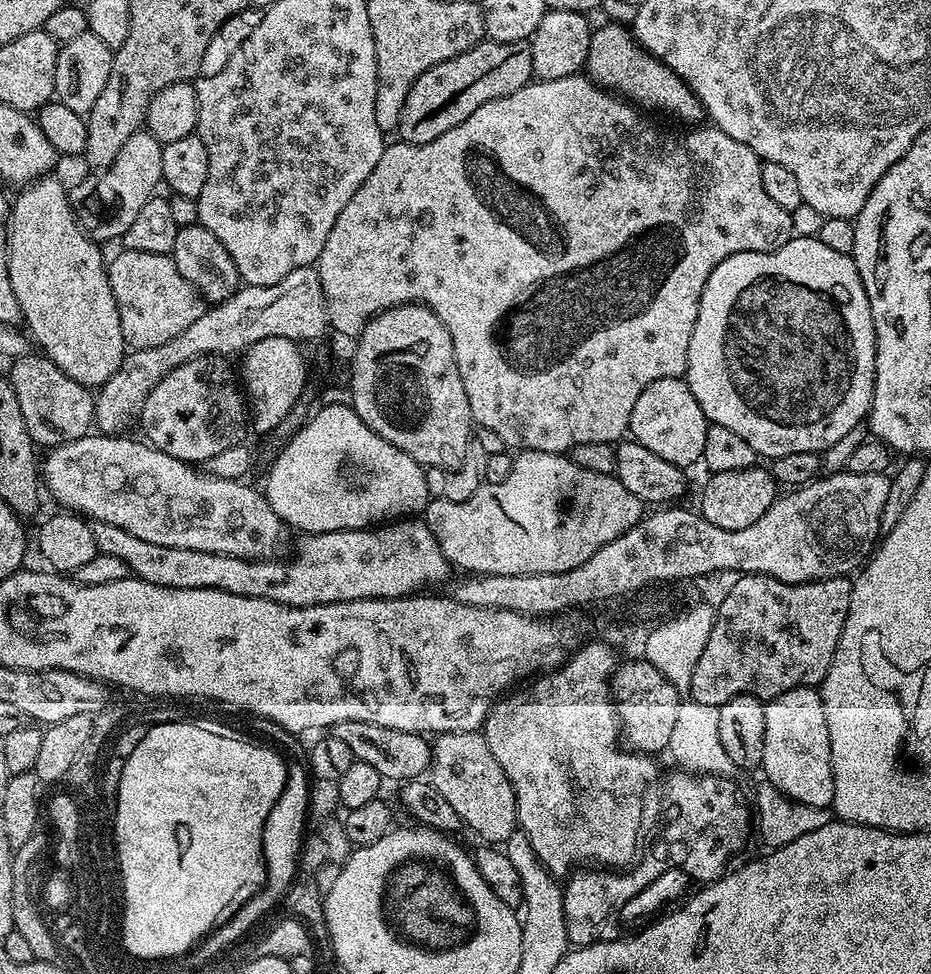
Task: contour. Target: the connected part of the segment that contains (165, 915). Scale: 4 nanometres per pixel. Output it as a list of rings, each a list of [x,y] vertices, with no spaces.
[[[154,723],[152,736],[144,744],[136,747],[135,754],[130,754],[128,769],[122,770],[120,783],[120,861],[122,878],[128,880],[128,945],[132,950],[156,952],[180,952],[188,940],[203,941],[203,936],[214,929],[214,917],[228,896],[248,880],[260,880],[260,824],[264,824],[264,815],[274,810],[274,802],[282,794],[288,776],[288,764],[285,757],[275,747],[263,748],[260,744],[251,744],[248,740],[239,740],[236,736],[223,736],[220,732],[211,732],[200,724],[162,724]]]

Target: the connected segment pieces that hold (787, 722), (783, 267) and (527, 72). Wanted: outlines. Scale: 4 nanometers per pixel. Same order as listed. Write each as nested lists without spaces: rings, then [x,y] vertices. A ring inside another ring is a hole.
[[[796,687],[776,696],[764,708],[766,743],[760,767],[763,777],[794,801],[831,807],[834,796],[833,768],[829,730],[819,689]]]
[[[793,235],[791,240],[787,240],[782,247],[775,248],[773,252],[734,254],[723,260],[714,270],[714,274],[710,274],[702,290],[698,318],[694,322],[694,334],[690,334],[686,379],[708,421],[718,426],[726,426],[726,430],[734,430],[738,438],[743,438],[756,451],[757,457],[768,456],[767,459],[773,461],[782,458],[782,454],[823,454],[834,442],[841,441],[850,430],[865,423],[866,417],[872,411],[875,373],[876,335],[870,314],[870,302],[866,298],[862,278],[851,256],[838,254],[838,250],[830,250],[830,246],[826,246],[815,236]]]
[[[487,38],[475,44],[470,50],[450,58],[446,62],[438,62],[438,66],[430,66],[426,74],[410,86],[410,94],[406,94],[406,102],[400,111],[400,126],[398,136],[406,144],[425,144],[434,142],[438,134],[446,134],[446,130],[454,130],[458,122],[466,122],[478,106],[486,106],[494,98],[506,98],[506,94],[514,94],[514,90],[522,90],[533,79],[532,59],[530,50],[525,42],[498,42]]]

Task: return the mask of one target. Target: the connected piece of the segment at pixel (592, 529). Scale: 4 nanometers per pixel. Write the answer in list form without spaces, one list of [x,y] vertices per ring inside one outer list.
[[[520,450],[513,455],[510,475],[503,482],[497,484],[481,483],[472,496],[464,501],[429,499],[422,513],[422,519],[430,526],[434,538],[438,538],[438,546],[444,557],[447,558],[449,565],[456,567],[457,564],[458,567],[465,568],[463,571],[468,574],[509,576],[510,574],[554,574],[555,572],[574,570],[574,566],[582,566],[582,562],[586,562],[586,558],[598,554],[598,550],[602,550],[602,546],[606,546],[606,542],[614,542],[614,538],[626,534],[626,530],[635,526],[645,515],[645,512],[646,505],[638,498],[634,498],[634,494],[630,494],[626,490],[626,486],[622,486],[622,482],[614,474],[607,476],[606,474],[598,474],[594,470],[586,470],[582,466],[578,466],[567,455],[558,452]]]

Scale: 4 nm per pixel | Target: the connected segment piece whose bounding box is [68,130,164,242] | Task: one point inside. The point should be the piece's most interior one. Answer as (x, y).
(106, 204)

